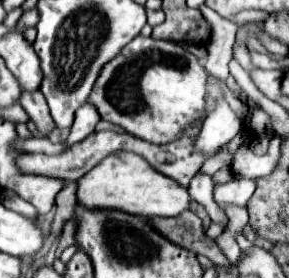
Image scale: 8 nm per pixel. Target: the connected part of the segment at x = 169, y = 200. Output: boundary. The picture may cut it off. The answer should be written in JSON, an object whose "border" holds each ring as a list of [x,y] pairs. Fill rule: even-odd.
{"border":[[[119,151],[105,157],[97,167],[91,169],[91,173],[83,175],[77,185],[77,201],[91,209],[109,207],[143,217],[177,217],[191,207],[191,195],[187,187],[179,187],[177,181],[161,175],[143,157],[129,151]]]}

